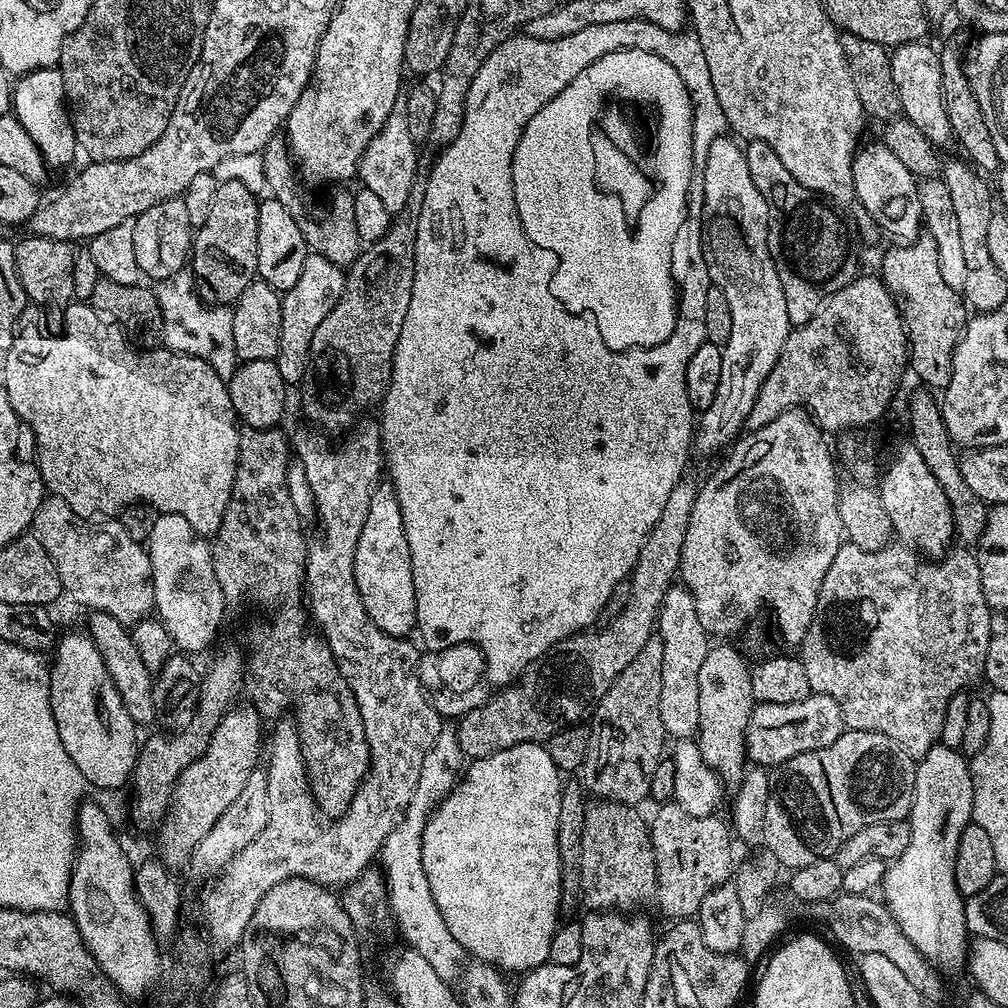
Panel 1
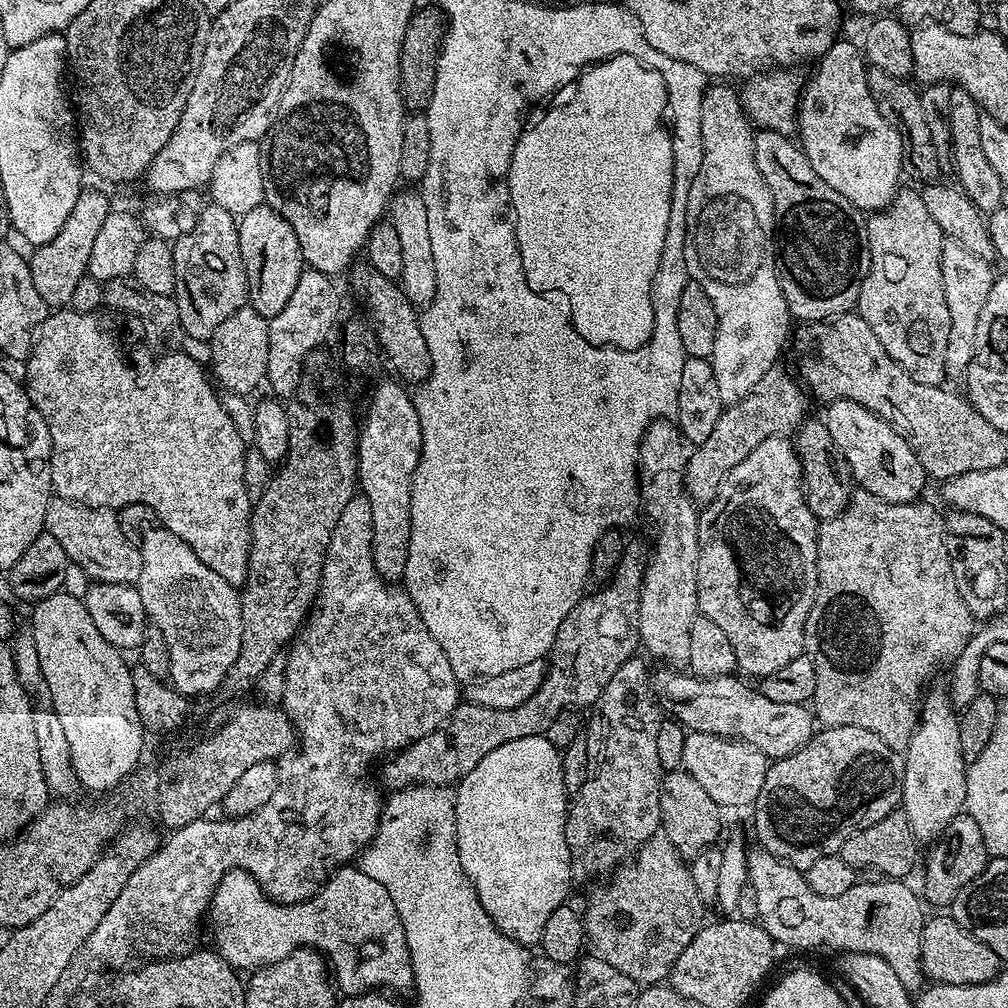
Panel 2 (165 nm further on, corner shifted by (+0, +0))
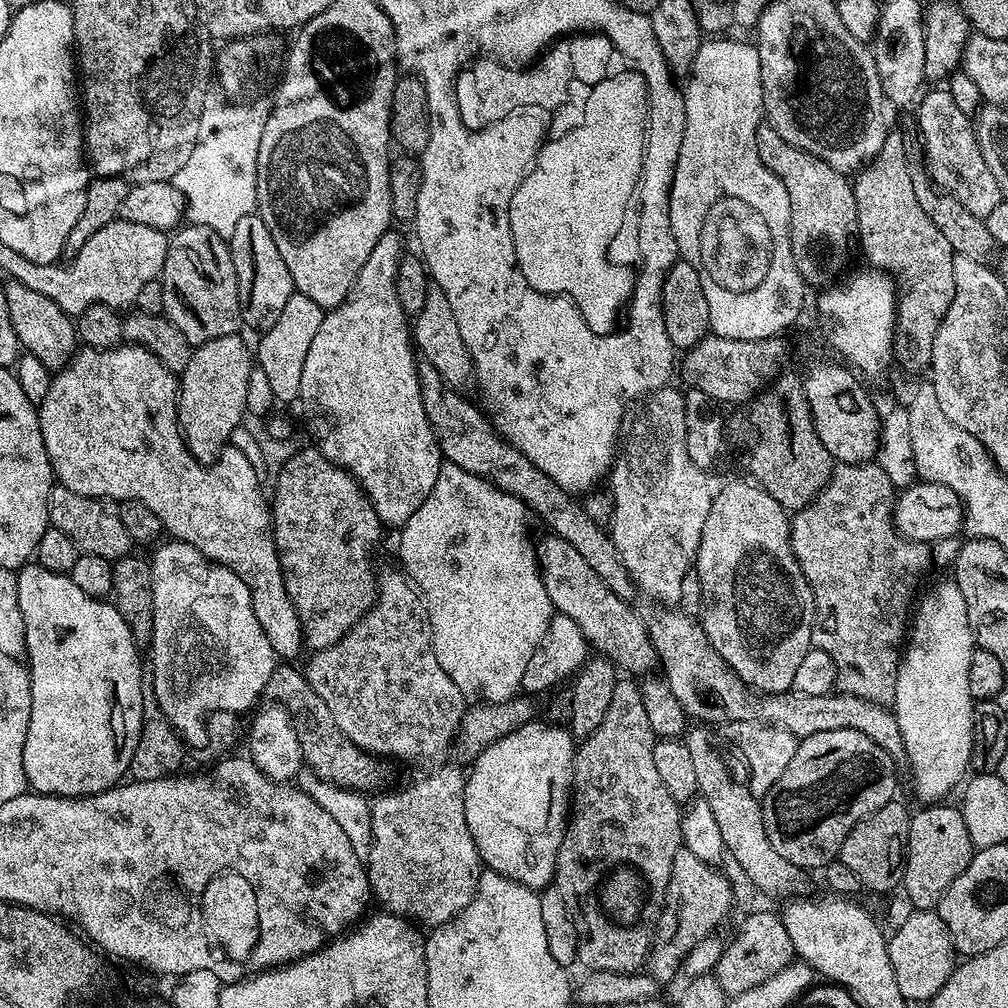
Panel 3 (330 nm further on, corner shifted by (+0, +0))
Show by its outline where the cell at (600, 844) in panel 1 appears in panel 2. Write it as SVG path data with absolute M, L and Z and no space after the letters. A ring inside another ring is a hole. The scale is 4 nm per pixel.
M657 834L640 847L631 862L611 873L609 880L612 880L609 884L593 890L588 905L582 908L584 930L591 947L593 944L601 960L610 962L614 970L622 970L622 974L629 976L637 986L651 986L667 981L682 950L690 946L694 934L698 934L698 930L706 923L706 902L698 894L698 886L694 886L691 867L685 863L667 836Z

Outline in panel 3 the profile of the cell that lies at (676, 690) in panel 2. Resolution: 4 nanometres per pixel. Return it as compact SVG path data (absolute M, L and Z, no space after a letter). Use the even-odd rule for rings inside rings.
M547 535L536 544L536 563L540 565L540 577L553 609L561 616L574 618L589 645L612 661L617 669L624 671L625 668L628 674L651 673L657 667L658 659L637 609L629 601L618 598L618 594L614 594L614 590L610 590L610 586L606 586L598 574L594 574L586 558L582 558L582 554L578 554L578 550L566 542L566 538Z

